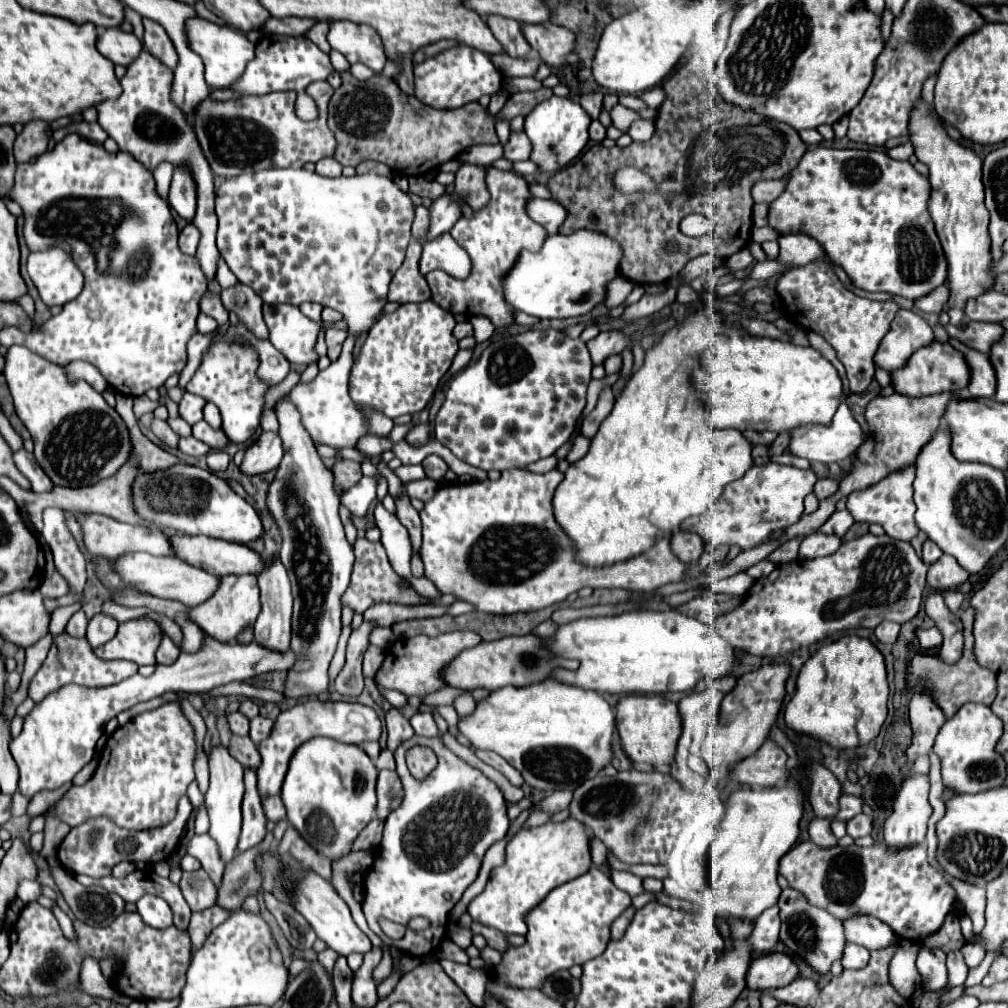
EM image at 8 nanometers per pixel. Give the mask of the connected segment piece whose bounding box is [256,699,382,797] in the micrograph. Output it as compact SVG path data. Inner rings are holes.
M310 699L304 703L298 703L286 711L282 711L278 715L278 719L274 721L274 727L270 731L270 735L258 743L258 751L260 751L260 767L256 769L258 775L258 793L262 797L272 797L278 795L282 789L282 781L288 769L288 761L292 757L292 753L308 739L312 737L330 737L342 743L360 743L366 739L378 739L380 737L380 729L382 723L378 719L378 715L374 713L374 709L362 705L362 703L352 703L352 701L320 701L320 699Z

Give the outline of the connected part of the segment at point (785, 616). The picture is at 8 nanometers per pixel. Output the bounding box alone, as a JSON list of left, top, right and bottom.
[714,533,928,661]

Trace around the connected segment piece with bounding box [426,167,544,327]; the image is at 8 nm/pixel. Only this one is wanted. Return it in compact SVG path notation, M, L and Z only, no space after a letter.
M486 167L486 187L490 193L490 201L480 211L474 211L472 217L460 217L456 225L450 229L454 241L470 255L472 271L468 279L452 279L446 271L430 271L426 281L432 291L432 301L444 307L450 313L464 313L464 315L484 315L496 327L506 327L512 323L512 307L502 299L502 285L500 275L512 267L518 253L522 249L536 251L544 243L544 229L534 223L528 213L526 205L532 199L530 187L522 175L512 171L498 171L494 167Z

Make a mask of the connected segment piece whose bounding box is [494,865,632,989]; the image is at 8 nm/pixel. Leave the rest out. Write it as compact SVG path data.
M592 865L588 873L550 891L548 897L526 915L526 943L510 947L502 955L502 963L494 969L494 977L510 987L540 989L546 975L598 957L610 941L612 921L630 907L630 901L630 895L618 889L606 871Z

